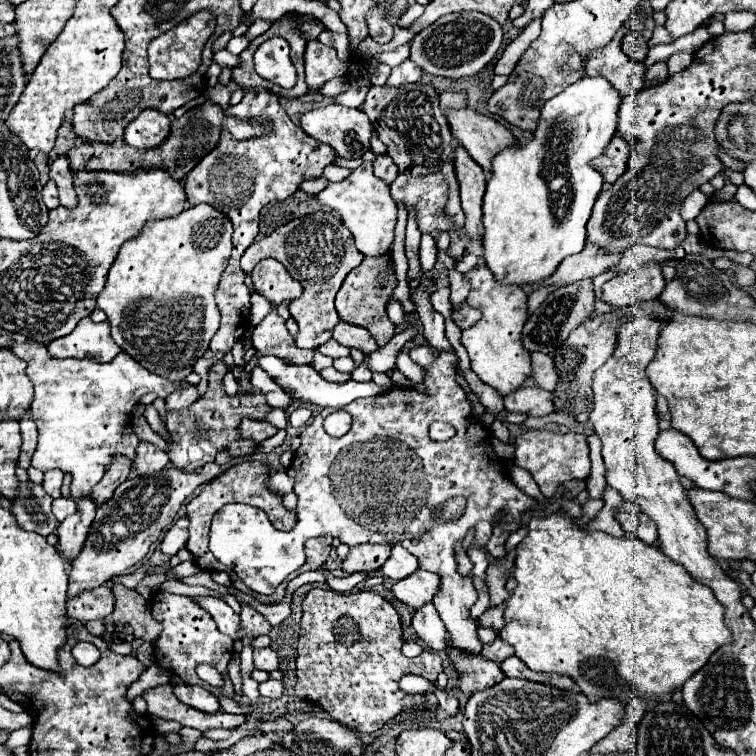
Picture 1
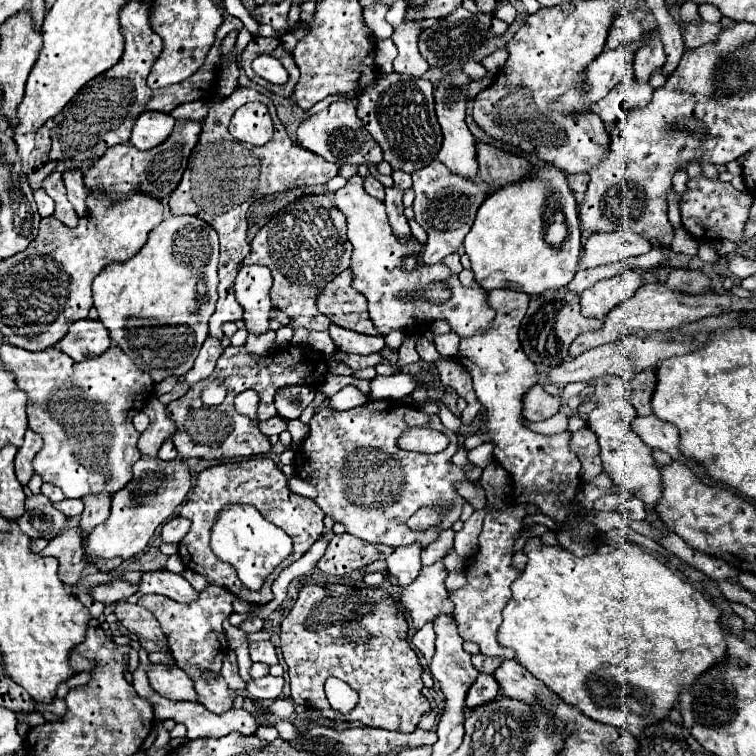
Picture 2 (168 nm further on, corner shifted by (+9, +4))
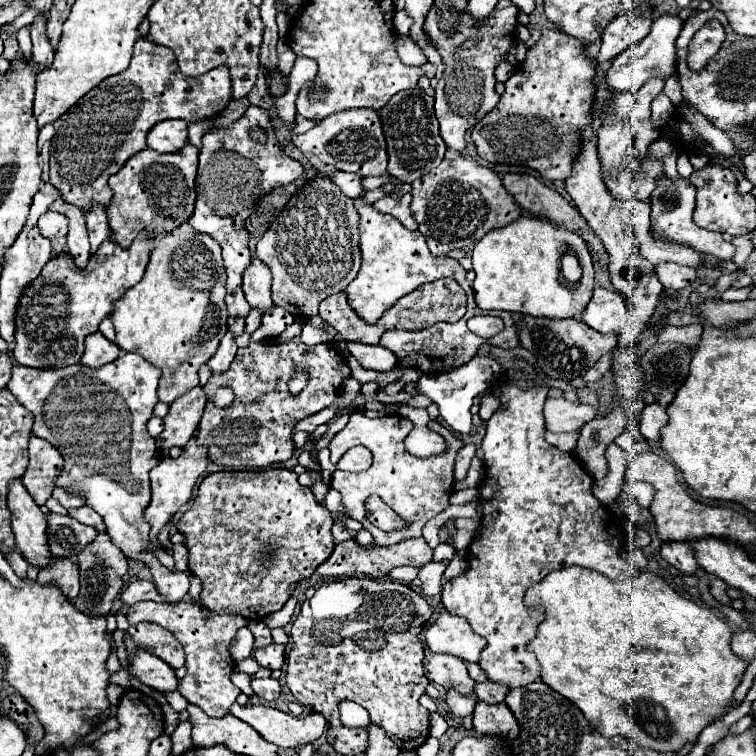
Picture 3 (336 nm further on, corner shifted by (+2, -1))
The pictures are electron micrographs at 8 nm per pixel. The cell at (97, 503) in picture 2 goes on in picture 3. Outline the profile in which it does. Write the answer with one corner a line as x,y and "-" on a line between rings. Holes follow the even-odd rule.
98,531
96,539
92,541
92,545
86,545
86,549
82,549
80,557
78,557
78,565
80,565
80,595
76,597
74,605
86,613
86,615
108,615
114,597
122,591
122,577
128,571
128,559
124,557
124,553
120,553
120,549
112,543
112,539
108,537
108,533

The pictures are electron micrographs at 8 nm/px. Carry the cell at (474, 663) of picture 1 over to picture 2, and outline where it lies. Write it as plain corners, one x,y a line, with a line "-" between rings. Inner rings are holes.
479,674
473,688
469,688
469,692
467,692
465,704
467,704
467,708
477,708
481,704
487,704
489,700
495,700
497,696
499,696
497,680
489,674

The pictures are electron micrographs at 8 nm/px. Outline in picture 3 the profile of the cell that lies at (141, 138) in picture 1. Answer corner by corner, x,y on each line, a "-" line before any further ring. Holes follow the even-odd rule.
160,121
150,129
146,143
158,153
176,153
188,141
186,127
186,121

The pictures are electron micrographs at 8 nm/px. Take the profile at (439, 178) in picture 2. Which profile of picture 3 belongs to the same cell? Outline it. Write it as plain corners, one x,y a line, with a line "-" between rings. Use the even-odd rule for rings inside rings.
462,155
444,159
436,169
412,183
410,209
420,225
418,231
426,237
434,257
446,257
452,249
474,247
484,233
508,225
522,213
510,193
502,187
498,173

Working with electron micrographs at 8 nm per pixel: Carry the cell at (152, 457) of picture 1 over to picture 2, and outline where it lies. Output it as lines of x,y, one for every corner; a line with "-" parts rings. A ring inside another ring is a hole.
155,396
147,400
143,412
151,418
151,424
139,438
139,450
141,450
141,454
157,456
161,444
165,440
169,440
177,428
173,424
173,420
167,416
167,406
161,404

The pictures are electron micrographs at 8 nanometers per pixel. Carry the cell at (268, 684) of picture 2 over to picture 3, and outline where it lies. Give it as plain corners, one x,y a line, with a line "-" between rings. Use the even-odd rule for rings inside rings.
268,677
268,679
252,679
252,691
260,697
260,699
266,699
266,701
274,701
274,699
278,699
278,695
280,695
280,683
276,681
276,679
272,679
272,677

